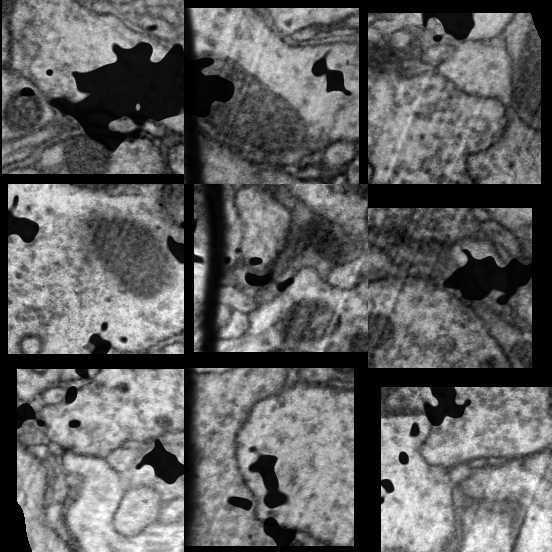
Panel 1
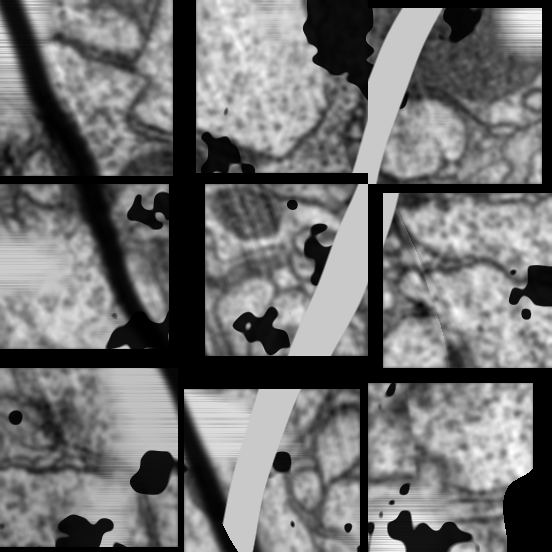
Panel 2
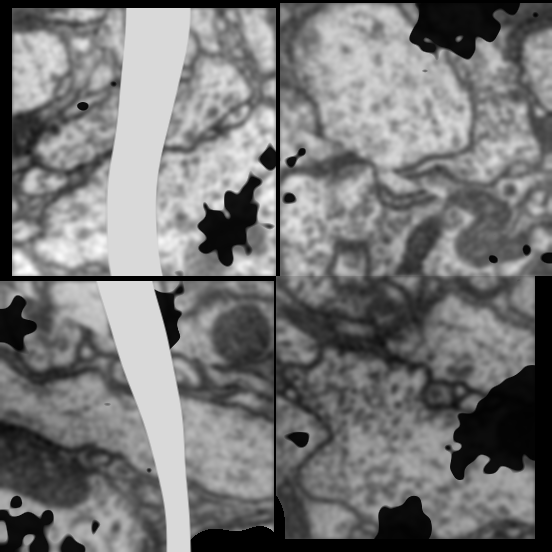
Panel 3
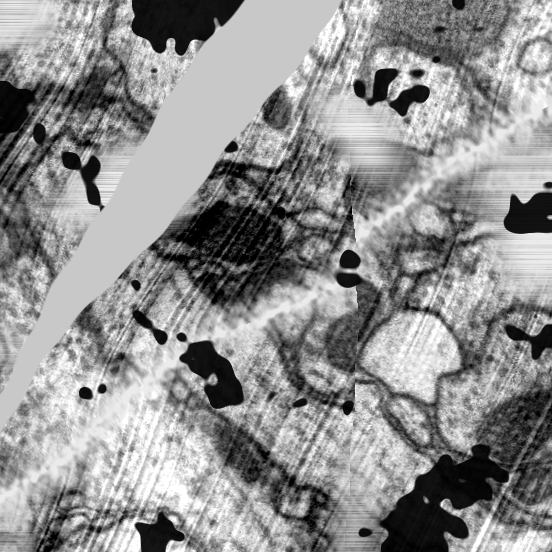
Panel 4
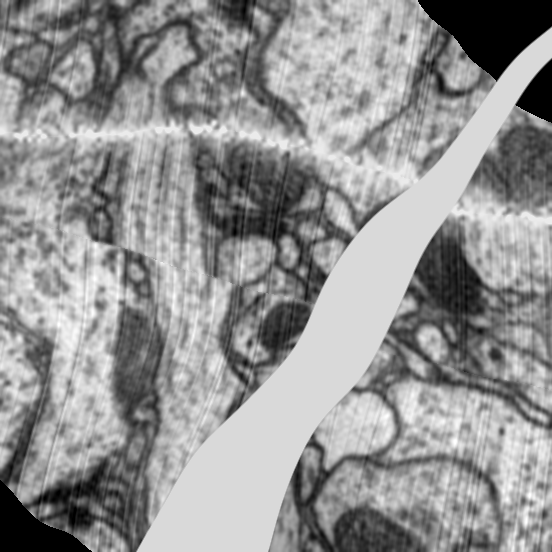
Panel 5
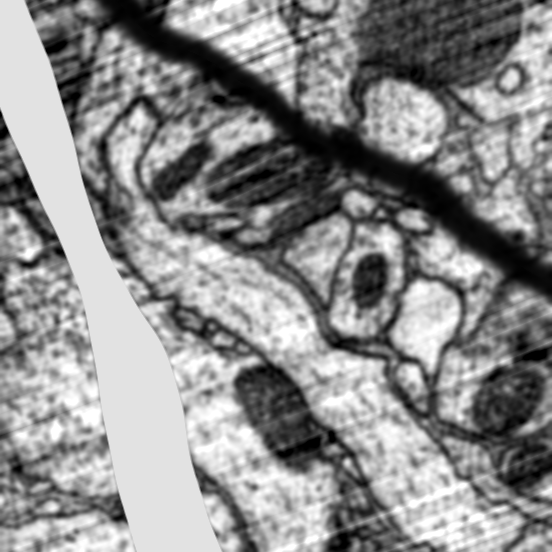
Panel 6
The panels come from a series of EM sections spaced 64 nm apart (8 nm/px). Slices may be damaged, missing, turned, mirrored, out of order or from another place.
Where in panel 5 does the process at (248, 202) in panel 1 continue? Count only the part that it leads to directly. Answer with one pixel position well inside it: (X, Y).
(245, 258)

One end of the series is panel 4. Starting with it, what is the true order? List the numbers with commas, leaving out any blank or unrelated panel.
4, 5, 6, 3, 2, 1

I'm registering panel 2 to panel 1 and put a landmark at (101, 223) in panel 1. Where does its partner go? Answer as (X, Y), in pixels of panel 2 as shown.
(419, 410)

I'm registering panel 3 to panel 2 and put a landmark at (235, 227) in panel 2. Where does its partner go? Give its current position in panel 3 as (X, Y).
(504, 255)

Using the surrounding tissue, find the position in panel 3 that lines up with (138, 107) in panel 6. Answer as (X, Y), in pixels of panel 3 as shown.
(336, 240)

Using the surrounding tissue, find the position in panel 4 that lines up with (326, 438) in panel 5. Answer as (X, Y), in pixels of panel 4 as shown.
(404, 380)

